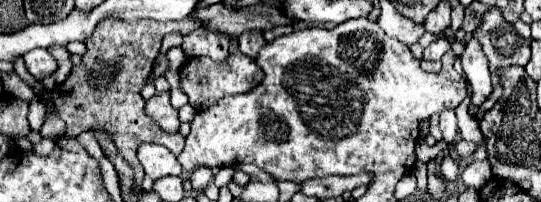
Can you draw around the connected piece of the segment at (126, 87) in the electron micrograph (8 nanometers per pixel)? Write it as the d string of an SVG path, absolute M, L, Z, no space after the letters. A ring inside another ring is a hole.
M187 16L185 20L178 22L158 22L153 19L125 22L117 18L103 18L89 36L89 40L85 40L87 52L83 54L81 64L73 66L71 76L61 84L61 90L43 94L43 102L47 104L47 114L59 116L67 124L67 136L71 138L93 126L103 128L117 144L121 156L133 166L135 184L139 186L143 178L141 162L137 160L139 144L143 142L161 144L169 148L175 156L181 154L185 146L185 138L179 132L167 134L155 124L155 120L149 120L149 116L145 116L143 112L145 100L139 96L139 92L153 70L153 62L159 54L163 36L171 32L185 36L195 28L199 28L199 22L193 20L193 16Z

